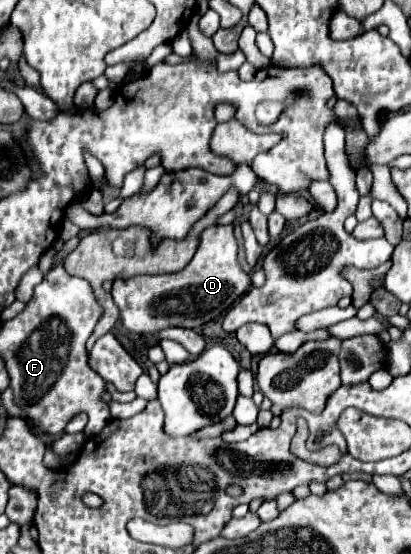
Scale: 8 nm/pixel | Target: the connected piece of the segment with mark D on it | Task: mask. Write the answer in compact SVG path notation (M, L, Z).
M228 224L212 226L202 232L200 246L184 270L164 276L116 279L111 295L120 308L120 320L128 332L156 334L170 326L198 328L214 320L224 310L228 310L250 286L250 274L246 274L238 264L238 242L234 238L234 226Z

